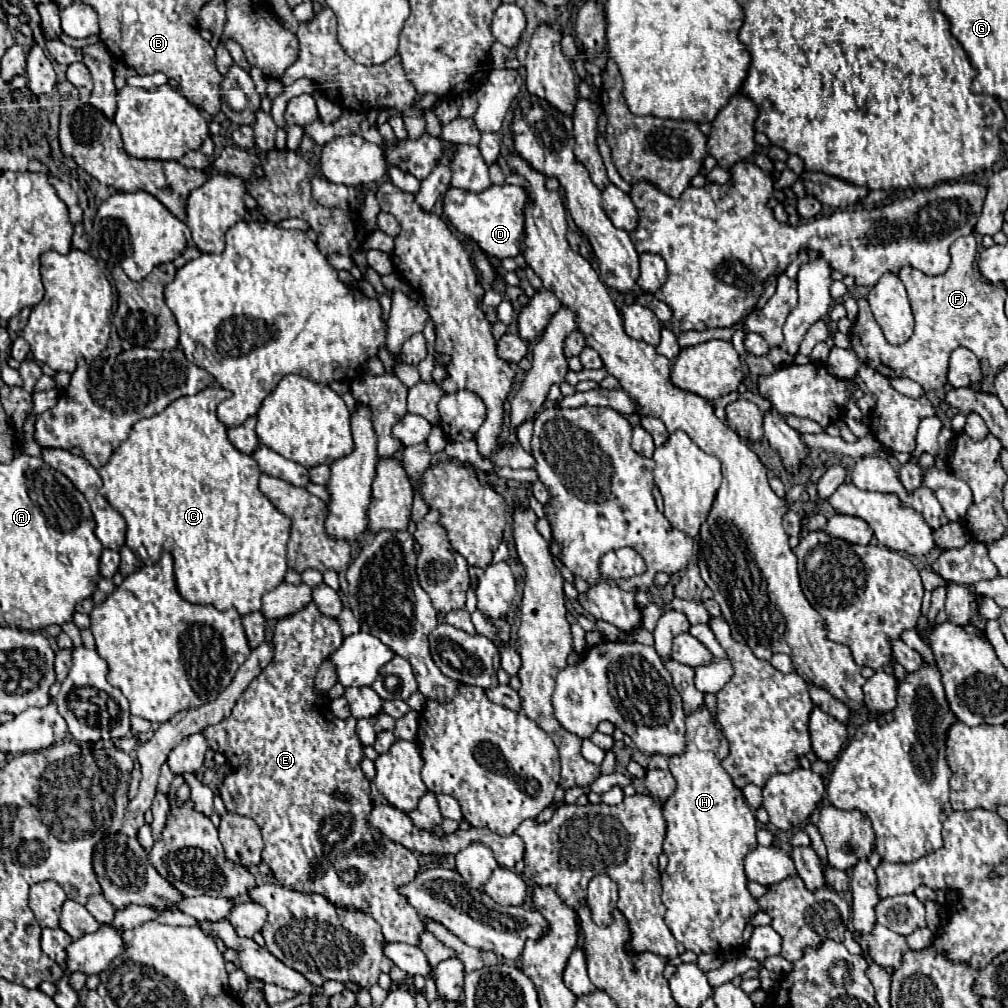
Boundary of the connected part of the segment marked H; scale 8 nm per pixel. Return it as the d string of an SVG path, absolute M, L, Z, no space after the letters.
M703 706L701 710L687 716L687 750L681 756L669 758L669 770L677 780L675 794L663 804L663 816L667 820L667 836L663 852L669 858L667 876L661 876L663 904L667 906L665 922L677 942L697 954L725 954L735 950L743 942L743 930L747 922L761 910L757 900L747 890L747 876L743 868L745 856L757 848L757 820L751 808L745 804L743 792L733 784L721 760L729 754L729 742L721 734L719 726L711 722L711 712Z

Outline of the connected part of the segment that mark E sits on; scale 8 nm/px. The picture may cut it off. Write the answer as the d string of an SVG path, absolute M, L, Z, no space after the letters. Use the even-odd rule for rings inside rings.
M313 602L305 604L299 612L295 614L289 614L285 618L279 618L277 624L275 624L275 630L273 630L273 660L271 664L247 686L247 690L241 694L241 698L237 700L233 712L229 718L221 720L219 724L213 724L213 726L207 726L203 730L203 734L207 736L211 748L215 752L223 752L225 758L227 758L227 764L231 766L231 772L225 776L223 780L223 786L221 786L221 798L227 806L229 812L235 812L235 814L241 814L241 816L247 816L251 820L257 822L257 826L261 828L261 834L263 834L263 842L265 842L265 848L263 848L263 862L269 864L275 880L285 886L285 888L291 888L291 890L297 890L297 892L303 892L303 894L323 894L329 902L337 904L337 906L345 906L345 908L357 908L357 910L363 910L370 914L375 922L381 926L383 936L387 942L405 942L405 944L411 944L411 946L419 946L419 936L425 932L425 920L419 916L419 912L407 902L407 898L399 892L401 886L409 884L415 876L417 876L417 870L419 870L419 862L415 858L415 854L411 850L407 850L405 846L389 840L385 834L381 834L377 828L373 828L367 820L367 816L371 814L371 808L373 808L373 802L369 798L369 780L365 778L365 774L361 772L361 760L365 758L363 754L363 746L359 742L359 736L355 732L355 724L357 720L353 716L349 716L347 720L341 720L337 718L331 710L329 710L329 696L321 694L315 690L315 674L317 674L317 668L319 664L333 652L341 646L343 642L343 634L341 634L341 628L337 624L335 618L327 618L323 616L317 606ZM337 794L345 794L347 800L341 800L337 798Z

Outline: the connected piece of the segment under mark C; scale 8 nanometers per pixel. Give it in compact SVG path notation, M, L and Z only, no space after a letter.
M213 386L213 388L205 388L195 396L181 396L175 402L171 402L163 412L151 416L151 418L141 418L133 424L129 438L125 442L121 442L121 446L113 452L113 456L107 460L107 464L103 464L99 468L99 476L103 478L103 486L101 486L101 494L107 498L107 502L125 518L127 522L127 546L139 556L139 560L145 566L151 566L159 560L159 554L163 550L173 554L175 560L175 578L177 578L177 588L183 594L185 600L193 602L193 604L213 604L217 610L229 610L229 608L237 608L239 614L249 614L253 610L261 608L261 596L273 588L277 588L287 572L287 542L289 542L289 530L291 530L291 520L281 514L267 496L263 496L259 492L259 464L255 462L253 456L249 454L241 454L227 438L227 428L219 422L219 418L215 416L215 408L221 400L229 398L229 390Z

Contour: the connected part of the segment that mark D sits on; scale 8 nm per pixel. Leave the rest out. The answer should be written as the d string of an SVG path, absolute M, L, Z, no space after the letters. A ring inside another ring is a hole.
M489 186L487 190L473 194L473 192L465 192L465 190L457 190L457 188L449 188L445 192L445 200L443 200L443 210L445 216L453 222L453 226L473 238L481 250L493 258L515 258L517 254L523 252L525 244L525 208L531 204L531 198L527 194L525 188L521 186Z

